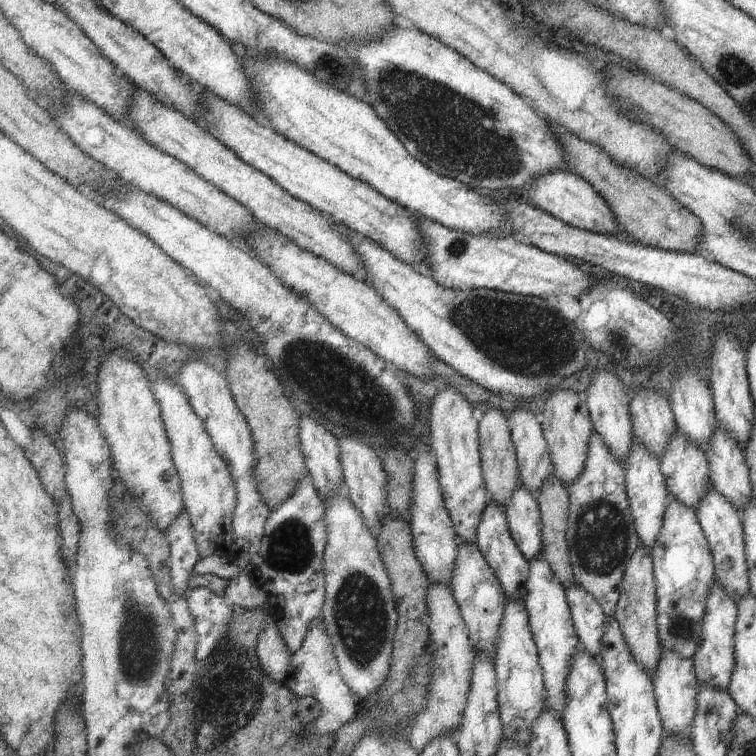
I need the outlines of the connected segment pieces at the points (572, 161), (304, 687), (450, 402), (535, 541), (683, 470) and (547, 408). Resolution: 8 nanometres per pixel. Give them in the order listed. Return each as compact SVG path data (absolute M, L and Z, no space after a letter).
M548 120L552 129L568 152L568 166L576 175L581 175L613 210L619 228L623 228L637 243L664 251L678 253L699 252L702 233L699 219L681 206L662 186L645 180L633 170L618 165L601 147L585 142L576 134L570 133L558 122Z
M322 616L310 622L304 645L293 654L291 665L289 674L282 683L298 697L316 698L322 706L321 716L308 729L311 734L333 735L362 711L362 702L357 699L352 687L345 682L341 674L336 657L336 646Z
M443 382L437 389L437 398L431 404L430 414L431 427L428 436L440 470L442 494L459 541L475 544L481 519L491 502L480 453L480 421L477 408L469 404L456 389Z
M522 482L520 488L504 506L513 538L526 559L535 561L543 556L543 522L540 503Z
M675 430L674 436L670 437L658 465L669 498L673 498L686 506L687 509L695 512L696 506L706 493L706 484L710 482L707 459L704 457L702 448L697 447L690 440L687 440L687 437Z
M569 383L565 386L565 390L558 390L549 397L541 413L541 422L544 427L544 437L547 439L552 456L554 474L564 482L565 486L569 487L575 481L580 480L584 470L587 448L592 436L592 421L590 414L587 414L588 406L585 406L586 402L582 393L575 394L575 390L581 392L580 387L573 388L573 386L569 386Z

